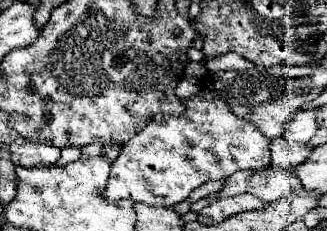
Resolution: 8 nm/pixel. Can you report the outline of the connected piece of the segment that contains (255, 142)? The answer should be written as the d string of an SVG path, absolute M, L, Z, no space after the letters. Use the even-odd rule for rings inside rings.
M202 77L200 81L200 91L196 93L196 97L186 99L186 113L180 117L170 117L170 115L156 115L152 117L152 121L148 121L148 125L136 133L130 141L126 141L120 149L120 155L116 157L116 161L112 163L110 169L110 179L108 185L102 193L104 199L108 201L118 201L118 199L130 199L134 203L146 203L146 205L174 205L184 201L194 189L198 189L200 185L208 183L208 181L216 181L216 179L226 179L230 177L234 171L240 169L262 169L268 167L270 163L270 139L264 137L256 125L252 125L250 121L244 121L236 115L230 113L228 105L224 101L220 101L218 97L214 97L214 93L208 93L210 79Z

